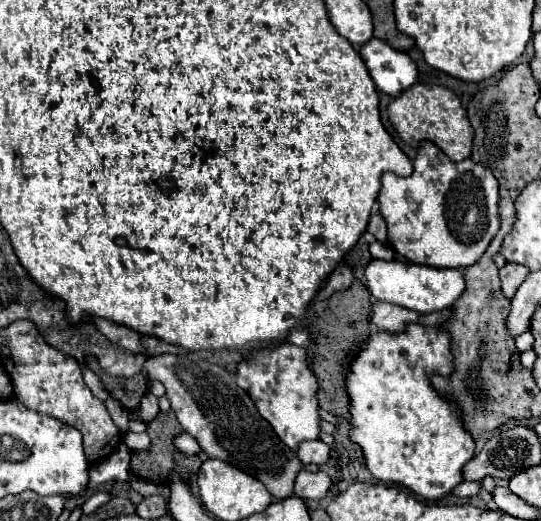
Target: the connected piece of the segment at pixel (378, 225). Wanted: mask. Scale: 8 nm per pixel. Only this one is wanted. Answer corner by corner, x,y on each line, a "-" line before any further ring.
377,212
377,214
371,214
367,230
369,230
371,234
375,234
375,238
377,238
379,242
385,242
385,238
387,238
387,226
385,226
385,220
383,220
383,216
381,216
379,212

